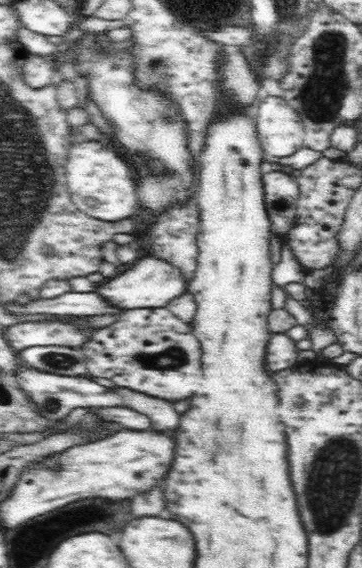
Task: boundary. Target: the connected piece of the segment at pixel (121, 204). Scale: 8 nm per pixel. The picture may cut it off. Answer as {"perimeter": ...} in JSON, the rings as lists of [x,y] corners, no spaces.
{"perimeter":[[[81,142],[81,144],[71,144],[68,152],[67,166],[67,188],[71,192],[73,204],[83,210],[85,214],[115,222],[123,220],[135,214],[137,210],[137,195],[135,190],[135,180],[131,178],[133,173],[127,166],[127,162],[119,157],[111,147],[104,146],[101,142]]]}

